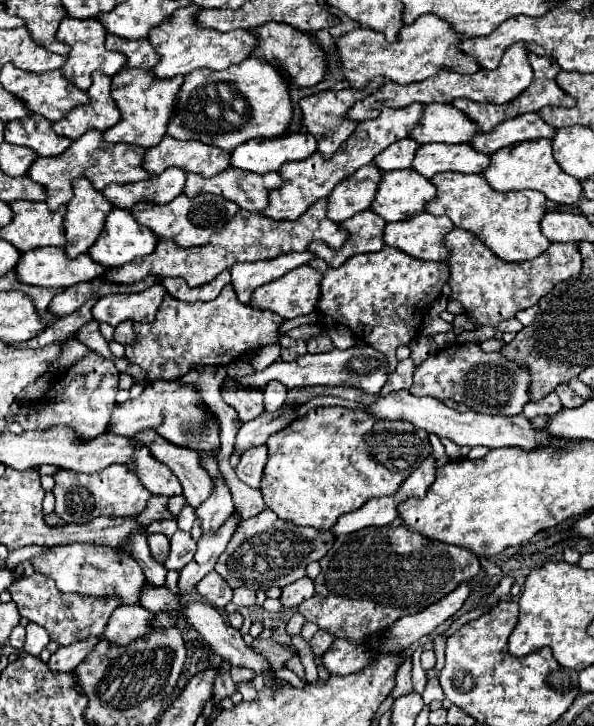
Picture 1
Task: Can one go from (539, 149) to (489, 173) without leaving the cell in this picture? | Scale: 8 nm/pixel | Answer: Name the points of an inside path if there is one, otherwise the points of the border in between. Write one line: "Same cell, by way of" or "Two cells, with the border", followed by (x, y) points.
Same cell, by way of (535, 157)

